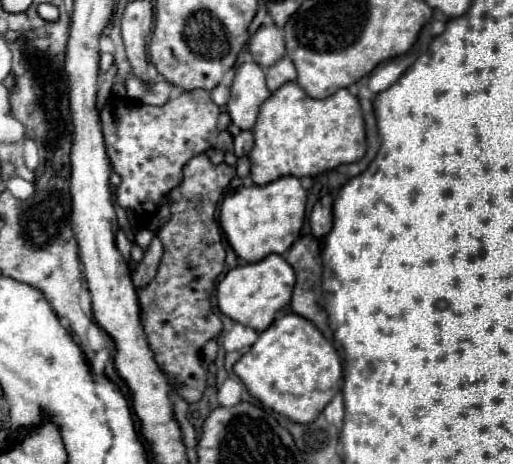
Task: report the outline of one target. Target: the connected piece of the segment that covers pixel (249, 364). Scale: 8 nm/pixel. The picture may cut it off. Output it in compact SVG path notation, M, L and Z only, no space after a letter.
M290 312L278 316L252 348L234 364L248 392L266 408L298 424L310 424L340 390L342 364L334 346L306 318Z

